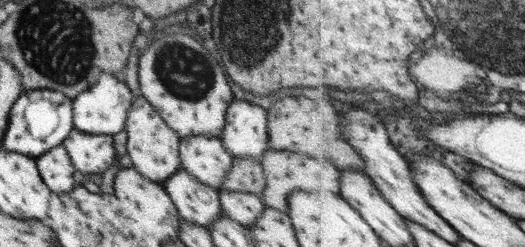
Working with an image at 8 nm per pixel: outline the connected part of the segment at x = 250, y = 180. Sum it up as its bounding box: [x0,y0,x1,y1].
[220,157,265,198]

